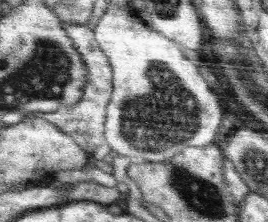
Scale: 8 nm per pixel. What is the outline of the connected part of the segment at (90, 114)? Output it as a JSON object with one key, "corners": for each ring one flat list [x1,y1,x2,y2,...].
{"corners":[[64,22,67,33,71,39,78,45,79,53,86,58,87,69,90,72,89,84,86,88,86,98,82,103,74,107,61,107,52,113,33,113,32,116,44,118,53,124,56,124,61,130,70,134,83,148,90,153,90,157,95,160,102,160,113,152,111,144,105,138,105,122,108,119,108,108,114,97,114,65,110,62,110,57,103,51,102,44,93,29,87,24,67,24]]}

